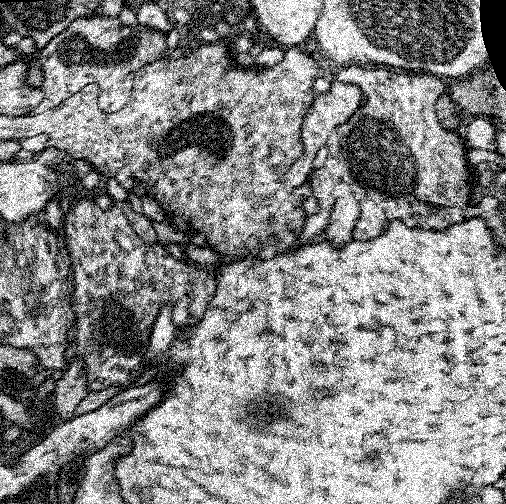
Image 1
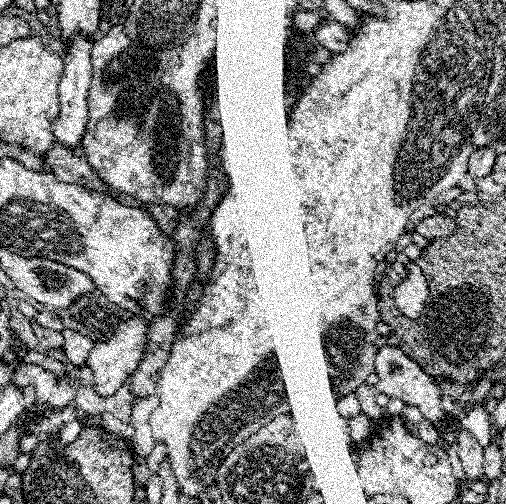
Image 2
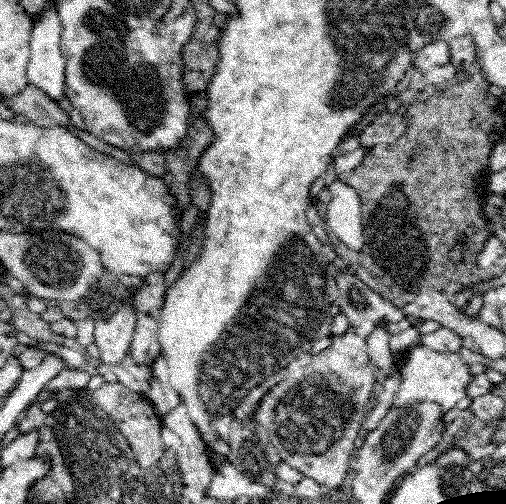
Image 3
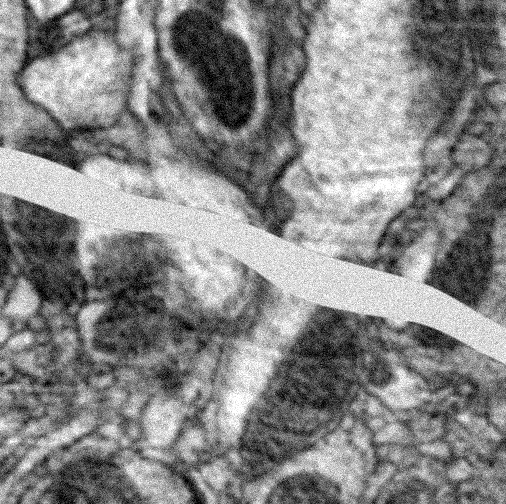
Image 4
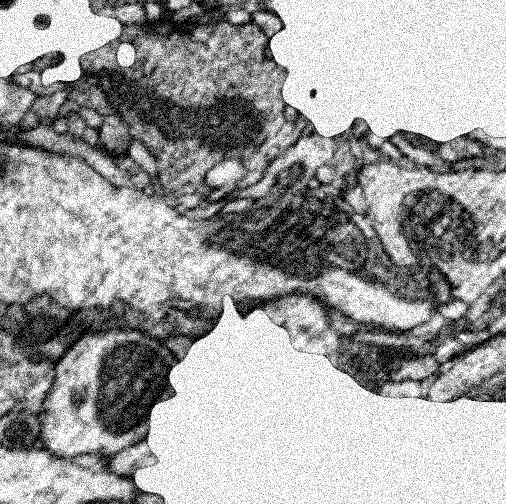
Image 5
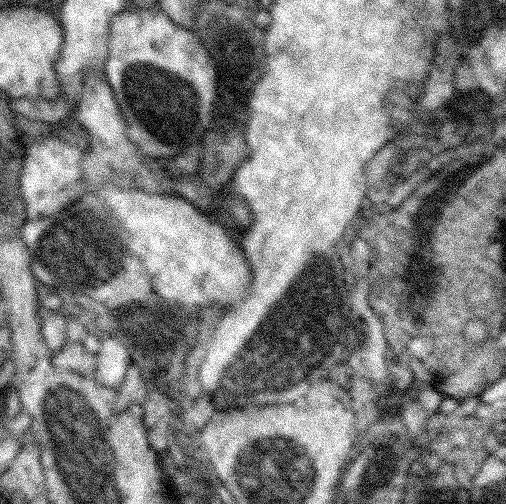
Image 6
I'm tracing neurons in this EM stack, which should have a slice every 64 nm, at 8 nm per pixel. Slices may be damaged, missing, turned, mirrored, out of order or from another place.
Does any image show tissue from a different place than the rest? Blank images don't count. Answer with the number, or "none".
1

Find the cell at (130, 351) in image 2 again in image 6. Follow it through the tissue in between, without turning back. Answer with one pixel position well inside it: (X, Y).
(113, 363)

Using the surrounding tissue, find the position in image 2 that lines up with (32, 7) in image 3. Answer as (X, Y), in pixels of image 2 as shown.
(68, 61)

